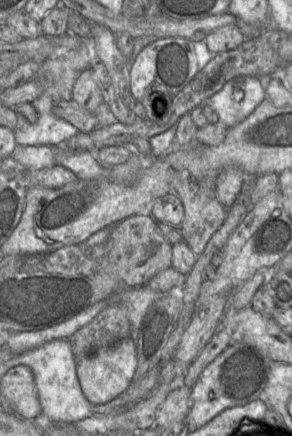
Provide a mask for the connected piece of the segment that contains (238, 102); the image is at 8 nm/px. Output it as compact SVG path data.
M243 76L241 79L231 79L203 104L209 105L218 115L218 122L226 128L230 128L246 119L255 108L267 98L263 81L257 76Z

